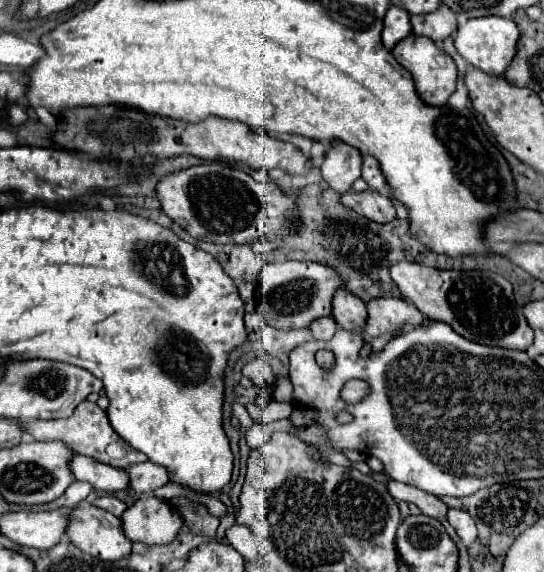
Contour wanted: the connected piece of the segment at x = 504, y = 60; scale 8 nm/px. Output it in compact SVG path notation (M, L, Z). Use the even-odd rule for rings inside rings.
M478 17L478 19L468 19L464 25L458 27L458 33L454 37L458 53L474 67L482 69L488 75L502 75L510 61L514 59L514 53L518 49L518 37L520 29L516 23L508 17Z

